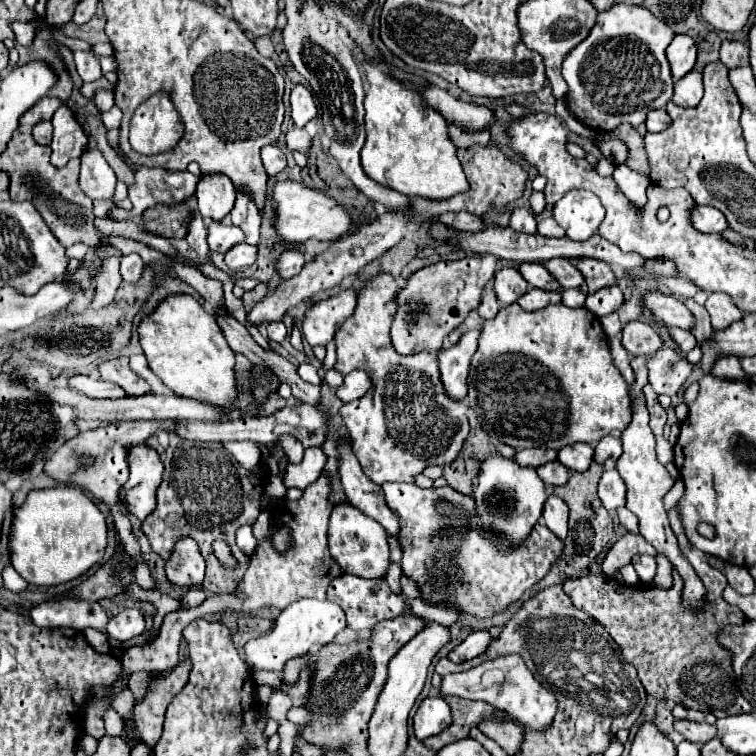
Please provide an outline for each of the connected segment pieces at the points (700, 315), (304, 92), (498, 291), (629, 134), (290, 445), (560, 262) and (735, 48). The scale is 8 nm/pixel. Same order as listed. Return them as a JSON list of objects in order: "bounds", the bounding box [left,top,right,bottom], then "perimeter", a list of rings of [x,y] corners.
[{"bounds":[684,298,713,347],"perimeter":[[[687,298],[684,305],[693,313],[695,317],[695,325],[691,330],[696,338],[697,347],[703,345],[703,341],[713,336],[713,328],[711,326],[710,316],[704,306],[697,304],[693,298]]]},{"bounds":[291,85,317,127],"perimeter":[[[295,85],[291,91],[291,119],[297,127],[305,127],[311,119],[317,117],[317,105],[313,95],[303,85]]]},{"bounds":[493,267,527,305],"perimeter":[[[515,267],[499,269],[495,273],[493,281],[495,281],[495,285],[493,285],[495,295],[503,305],[515,303],[527,291],[527,281],[523,279],[523,275]]]},{"bounds":[603,123,649,175],"perimeter":[[[625,123],[625,127],[617,127],[617,131],[611,133],[603,133],[605,139],[625,139],[625,143],[629,143],[629,167],[647,175],[649,173],[649,163],[645,159],[645,143],[643,137]]]},{"bounds":[279,435,305,463],"perimeter":[[[281,435],[281,437],[279,437],[279,445],[283,447],[283,451],[285,451],[285,455],[289,457],[291,463],[301,463],[305,449],[303,449],[303,445],[301,445],[295,437],[291,437],[291,435]]]},{"bounds":[543,259,585,289],"perimeter":[[[553,259],[553,261],[545,261],[543,265],[557,279],[557,283],[561,285],[561,289],[579,289],[585,283],[583,275],[567,259]]]},{"bounds":[719,41,749,69],"perimeter":[[[723,41],[719,49],[719,59],[728,69],[749,65],[749,49],[741,41]]]}]

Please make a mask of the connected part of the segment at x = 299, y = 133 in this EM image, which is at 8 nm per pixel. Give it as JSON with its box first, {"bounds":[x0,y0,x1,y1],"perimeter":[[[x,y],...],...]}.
{"bounds":[287,129,311,153],"perimeter":[[[289,129],[287,131],[287,149],[289,151],[299,151],[299,153],[307,153],[311,147],[311,137],[307,135],[305,129]]]}

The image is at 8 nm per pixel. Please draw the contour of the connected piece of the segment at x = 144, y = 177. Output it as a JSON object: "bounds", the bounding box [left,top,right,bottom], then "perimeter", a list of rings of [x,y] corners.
{"bounds":[109,167,199,223],"perimeter":[[[137,167],[135,183],[129,187],[129,199],[133,203],[133,209],[111,209],[109,218],[116,221],[131,219],[133,223],[141,223],[141,213],[145,209],[159,203],[179,203],[191,197],[197,189],[199,179],[199,175],[193,175],[189,171]]]}

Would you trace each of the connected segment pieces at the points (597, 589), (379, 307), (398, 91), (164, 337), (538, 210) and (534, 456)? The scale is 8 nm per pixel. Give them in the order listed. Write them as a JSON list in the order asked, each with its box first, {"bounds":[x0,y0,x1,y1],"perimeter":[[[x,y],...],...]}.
[{"bounds":[563,507,753,717],"perimeter":[[[677,507],[669,509],[669,521],[679,539],[681,553],[689,557],[689,563],[705,583],[709,599],[709,607],[705,607],[705,611],[693,613],[681,607],[683,583],[677,573],[673,587],[667,591],[657,587],[629,587],[623,581],[607,575],[581,575],[565,581],[563,591],[571,597],[577,609],[587,611],[615,639],[625,661],[639,671],[639,679],[649,695],[657,699],[671,699],[675,703],[683,703],[687,709],[699,709],[703,713],[713,713],[715,717],[751,713],[753,707],[741,695],[737,677],[731,677],[733,655],[729,649],[717,643],[717,633],[725,625],[745,623],[745,617],[737,607],[731,607],[723,599],[721,593],[727,585],[727,579],[721,571],[709,567],[709,557],[703,555],[703,551],[697,551],[689,543]]]},{"bounds":[335,273,469,485],"perimeter":[[[377,273],[375,277],[367,279],[363,287],[357,291],[355,313],[335,333],[335,343],[337,343],[335,369],[341,375],[347,375],[347,371],[363,369],[363,371],[369,371],[373,379],[373,387],[361,399],[353,403],[345,403],[341,407],[341,417],[351,431],[353,453],[359,459],[363,473],[377,485],[393,483],[393,481],[413,483],[415,477],[423,473],[425,467],[453,463],[453,459],[457,457],[457,451],[461,449],[461,443],[467,439],[467,433],[469,433],[467,405],[453,403],[453,399],[445,395],[445,389],[441,387],[441,379],[437,371],[437,355],[423,351],[421,355],[401,357],[391,347],[389,329],[397,313],[399,291],[401,287],[397,285],[391,273]]]},{"bounds":[361,61,467,199],"perimeter":[[[367,61],[361,65],[369,83],[365,93],[367,141],[361,149],[363,171],[373,181],[407,197],[421,195],[429,199],[449,199],[467,191],[467,179],[455,155],[457,147],[447,135],[447,123],[441,113],[433,109],[419,91],[403,85]]]},{"bounds":[139,295,237,411],"perimeter":[[[189,295],[167,297],[139,325],[141,347],[147,355],[151,371],[179,397],[209,403],[219,411],[231,411],[237,399],[235,353],[225,341],[215,317]]]},{"bounds":[529,191,547,215],"perimeter":[[[533,191],[529,203],[531,203],[533,213],[535,213],[535,215],[541,215],[543,209],[545,209],[545,205],[547,205],[547,203],[545,203],[545,195],[543,195],[543,191]]]},{"bounds":[515,449,557,467],"perimeter":[[[521,449],[515,455],[517,463],[533,465],[533,467],[545,465],[549,461],[555,461],[555,459],[557,459],[557,451],[541,451],[541,449]]]}]

